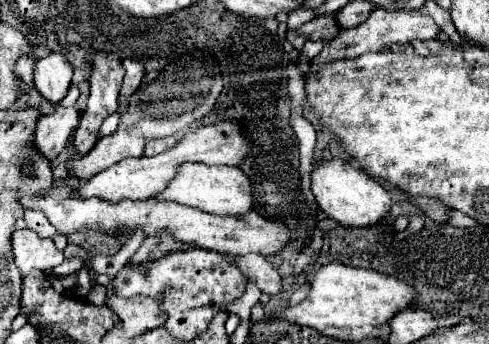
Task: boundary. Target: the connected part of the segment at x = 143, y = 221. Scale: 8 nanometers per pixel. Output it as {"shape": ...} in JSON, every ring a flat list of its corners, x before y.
{"shape":[[55,187,47,193,47,197,23,197,21,203,25,205,25,209,43,211,49,217,51,225,63,235,71,235,73,231,81,231,81,229,97,229,97,231,109,233,113,229,119,229,121,225,127,231,143,227,147,235,155,235,161,229,167,229,173,237,185,243,195,243,197,247,203,247,203,249,211,249,211,251,225,253,225,255,259,253,263,257,277,255,291,241,285,223,265,219,257,211,249,211,243,217,219,217,219,215,211,215,211,213,205,213,201,209,193,209,187,205,179,205,171,201,155,201,155,199,145,199,145,201,127,199,117,205,111,205,103,199,71,197,69,187]]}

